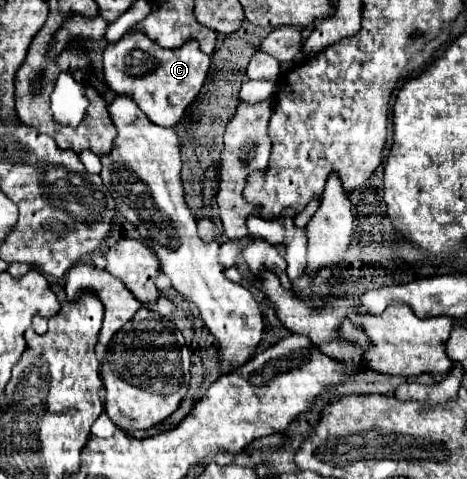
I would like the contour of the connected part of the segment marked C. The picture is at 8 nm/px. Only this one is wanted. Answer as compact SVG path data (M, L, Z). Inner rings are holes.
M126 32L118 42L104 50L104 82L114 94L130 96L138 108L158 126L174 128L180 124L186 106L198 96L210 70L210 56L198 48L196 40L188 40L180 48L162 48L148 34Z

